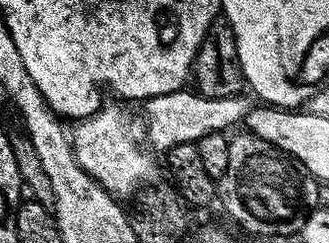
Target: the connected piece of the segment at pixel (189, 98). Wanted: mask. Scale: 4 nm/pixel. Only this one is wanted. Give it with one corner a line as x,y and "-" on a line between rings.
183,88
176,92
168,92
164,96
145,99
146,114
144,113
144,125
146,128
146,142
155,151
165,152
176,148
176,144
188,144
189,142
197,144
201,138
208,136
208,132
233,131
235,129
233,126
237,122
239,125
250,111
250,104
247,104
243,98
244,96
240,94
228,98
206,98
205,95
195,92
193,89
190,91
190,88

